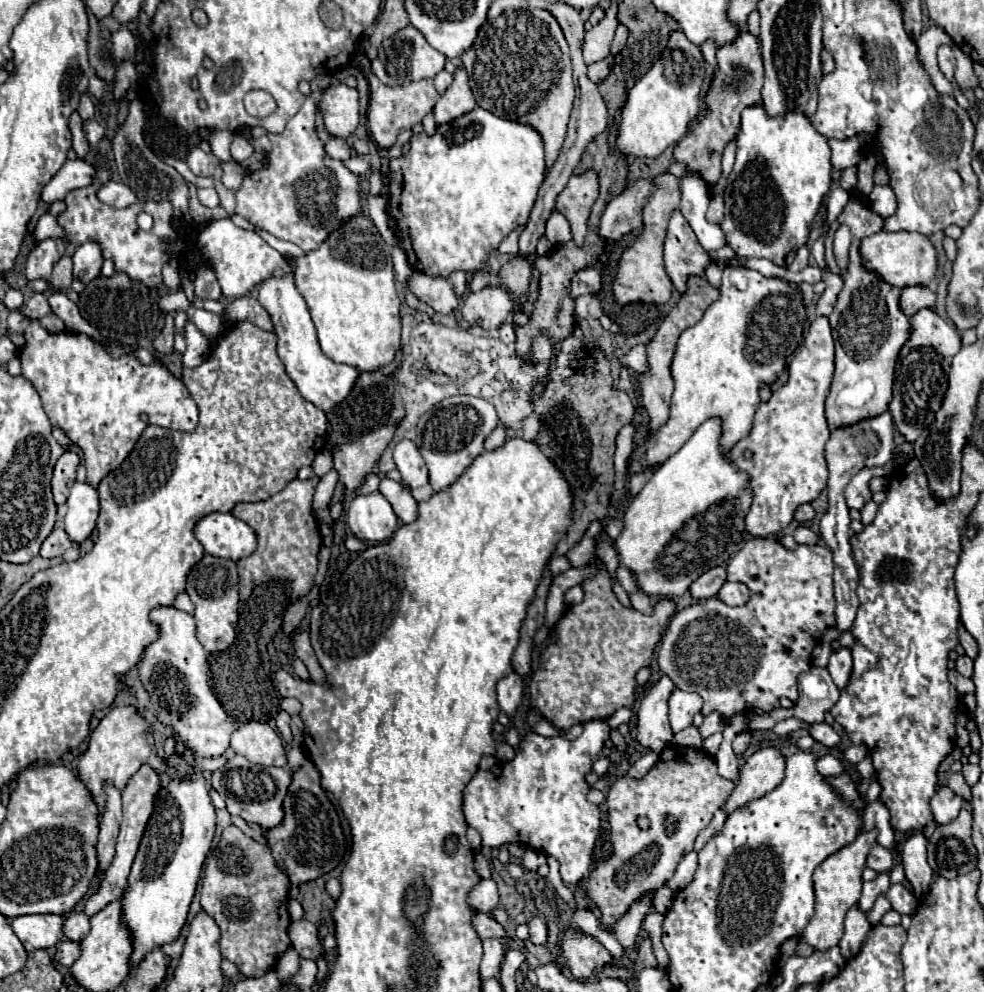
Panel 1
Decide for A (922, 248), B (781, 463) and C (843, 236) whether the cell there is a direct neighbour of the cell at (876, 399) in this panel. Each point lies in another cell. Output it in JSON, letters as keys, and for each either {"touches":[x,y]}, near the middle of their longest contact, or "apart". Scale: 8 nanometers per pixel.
{"A":{"touches":[873,270]},"B":{"touches":[833,372]},"C":{"touches":[833,252]}}

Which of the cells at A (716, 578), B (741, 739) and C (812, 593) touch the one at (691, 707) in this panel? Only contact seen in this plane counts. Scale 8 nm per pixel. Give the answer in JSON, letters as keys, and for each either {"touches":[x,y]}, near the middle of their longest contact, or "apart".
{"A":"apart","B":"apart","C":{"touches":[696,692]}}

